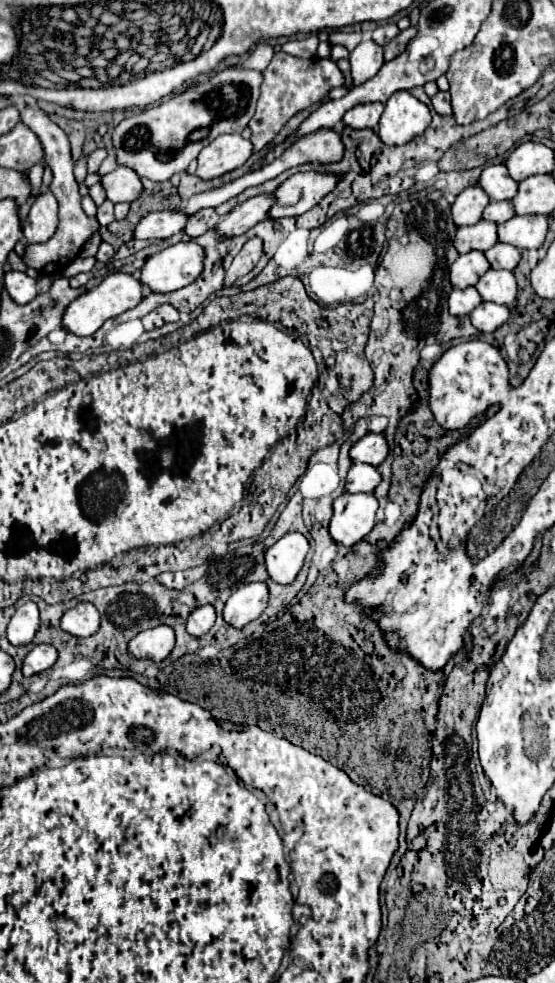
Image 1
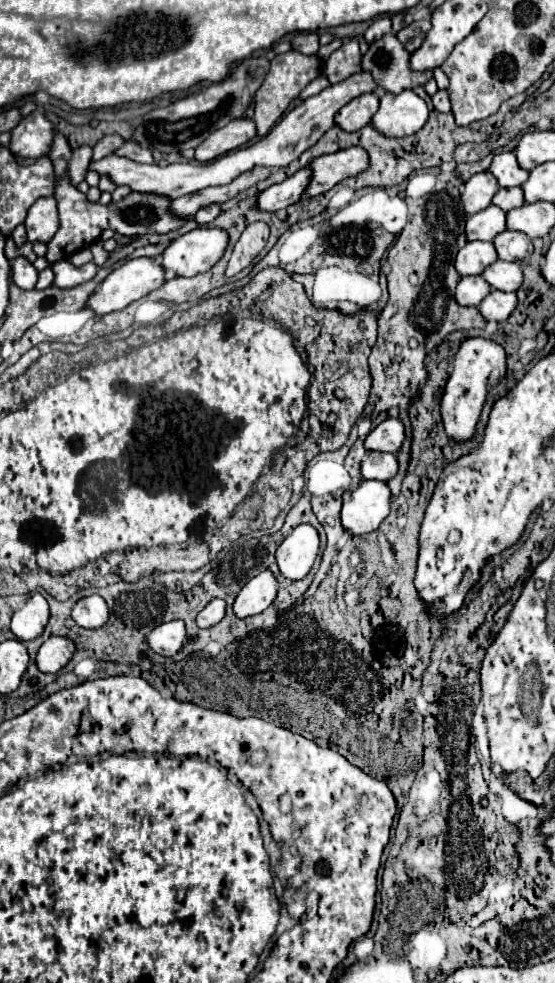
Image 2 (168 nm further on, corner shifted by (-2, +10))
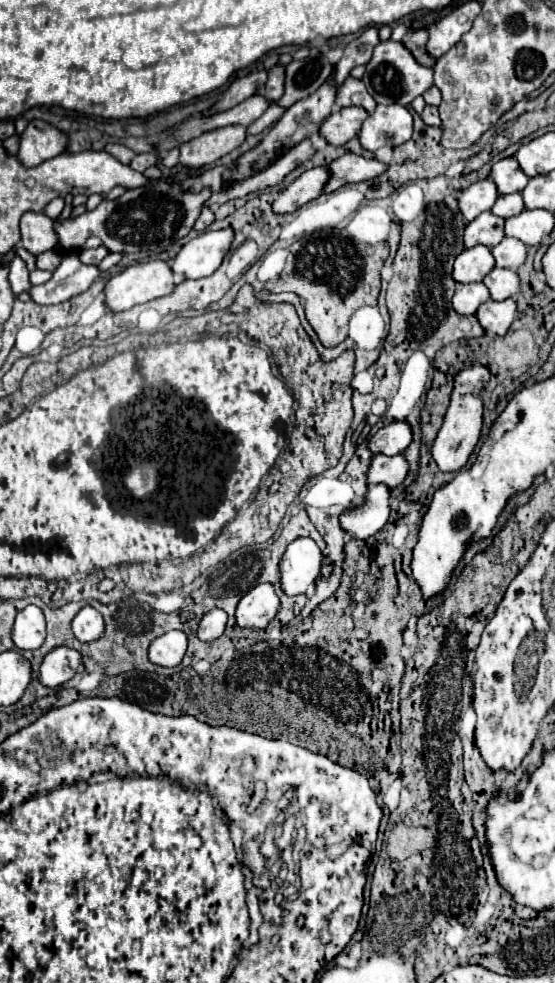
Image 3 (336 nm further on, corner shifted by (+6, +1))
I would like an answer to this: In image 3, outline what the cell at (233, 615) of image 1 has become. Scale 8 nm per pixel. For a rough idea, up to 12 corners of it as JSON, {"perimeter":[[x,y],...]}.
{"perimeter":[[258,584],[236,608],[240,628],[264,628],[280,600],[272,584]]}

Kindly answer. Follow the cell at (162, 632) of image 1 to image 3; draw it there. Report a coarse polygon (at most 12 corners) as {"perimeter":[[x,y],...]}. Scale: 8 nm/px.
{"perimeter":[[182,630],[154,638],[152,664],[174,668],[182,662],[188,640]]}

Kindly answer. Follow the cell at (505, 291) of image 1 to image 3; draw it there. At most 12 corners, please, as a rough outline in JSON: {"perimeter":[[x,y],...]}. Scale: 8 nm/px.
{"perimeter":[[494,268],[482,282],[492,300],[506,300],[520,288],[518,274]]}

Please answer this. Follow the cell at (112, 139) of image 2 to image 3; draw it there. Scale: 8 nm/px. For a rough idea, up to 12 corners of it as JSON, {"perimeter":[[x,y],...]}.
{"perimeter":[[106,144],[104,150],[122,164],[130,164],[134,152],[122,144]]}

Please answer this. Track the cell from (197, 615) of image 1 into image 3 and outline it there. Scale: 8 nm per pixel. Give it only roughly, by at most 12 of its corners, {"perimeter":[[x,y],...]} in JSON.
{"perimeter":[[214,608],[202,616],[196,632],[206,642],[222,636],[224,610]]}

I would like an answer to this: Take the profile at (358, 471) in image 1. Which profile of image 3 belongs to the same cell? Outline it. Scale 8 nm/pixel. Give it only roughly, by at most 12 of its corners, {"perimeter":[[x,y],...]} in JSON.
{"perimeter":[[372,456],[368,484],[396,488],[408,474],[398,456]]}

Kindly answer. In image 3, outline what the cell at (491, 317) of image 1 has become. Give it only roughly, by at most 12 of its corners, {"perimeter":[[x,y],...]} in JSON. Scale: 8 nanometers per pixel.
{"perimeter":[[488,300],[476,312],[486,332],[504,336],[516,302]]}

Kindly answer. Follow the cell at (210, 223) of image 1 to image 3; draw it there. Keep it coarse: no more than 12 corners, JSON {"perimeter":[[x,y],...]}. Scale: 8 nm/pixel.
{"perimeter":[[204,208],[198,216],[194,230],[204,232],[212,222],[214,214]]}

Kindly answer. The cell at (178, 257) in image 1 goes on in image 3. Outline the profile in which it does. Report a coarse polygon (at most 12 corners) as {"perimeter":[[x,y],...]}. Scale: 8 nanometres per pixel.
{"perimeter":[[206,230],[170,262],[174,274],[198,280],[214,274],[234,232]]}

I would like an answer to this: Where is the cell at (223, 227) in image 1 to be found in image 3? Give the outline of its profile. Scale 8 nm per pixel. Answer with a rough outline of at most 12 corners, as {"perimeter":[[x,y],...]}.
{"perimeter":[[326,168],[304,172],[272,202],[276,214],[318,198]]}

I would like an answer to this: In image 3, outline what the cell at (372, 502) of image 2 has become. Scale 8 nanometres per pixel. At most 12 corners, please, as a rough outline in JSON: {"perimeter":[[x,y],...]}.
{"perimeter":[[368,486],[362,506],[340,514],[342,528],[366,540],[384,528],[390,490]]}

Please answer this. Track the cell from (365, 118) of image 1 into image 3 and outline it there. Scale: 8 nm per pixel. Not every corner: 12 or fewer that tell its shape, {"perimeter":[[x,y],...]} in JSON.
{"perimeter":[[342,108],[322,122],[320,134],[344,146],[358,134],[368,112]]}

